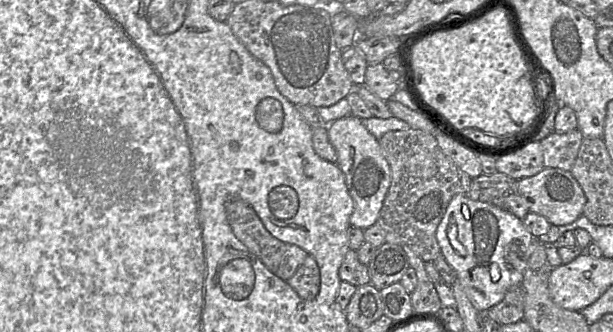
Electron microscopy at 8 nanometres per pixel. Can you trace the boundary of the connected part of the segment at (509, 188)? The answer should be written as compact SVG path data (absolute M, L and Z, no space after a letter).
M498 171L473 178L467 196L507 210L522 221L530 212L526 200L518 191L517 180Z

